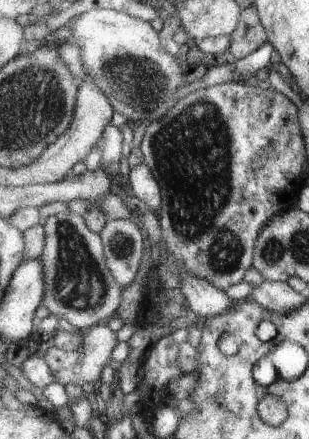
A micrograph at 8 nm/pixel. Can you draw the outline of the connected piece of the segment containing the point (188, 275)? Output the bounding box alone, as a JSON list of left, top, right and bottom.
[178,266,235,319]

